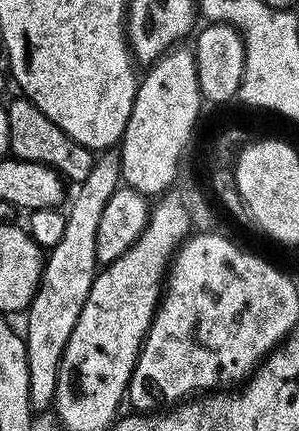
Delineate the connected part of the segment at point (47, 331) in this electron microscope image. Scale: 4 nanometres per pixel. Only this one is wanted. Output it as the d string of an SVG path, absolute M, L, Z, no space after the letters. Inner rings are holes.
M104 151L99 154L96 166L88 173L84 181L84 190L76 197L76 202L66 209L68 222L66 231L62 231L62 239L47 254L48 262L44 265L44 274L40 277L40 286L32 297L32 306L28 309L28 333L26 332L26 344L28 346L28 370L30 371L30 403L33 410L51 410L52 400L56 390L56 380L60 370L60 356L64 354L64 348L68 342L68 333L74 327L74 323L80 314L86 295L92 286L92 280L98 272L96 260L96 232L98 223L102 219L102 211L106 211L106 203L118 188L118 161L111 152Z

